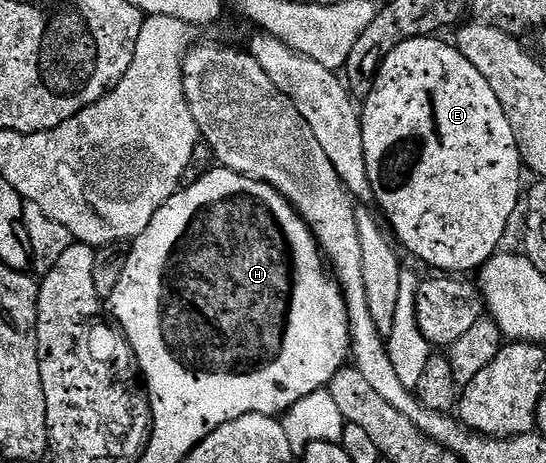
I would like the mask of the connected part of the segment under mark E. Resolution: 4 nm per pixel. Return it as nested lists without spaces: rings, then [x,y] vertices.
[[[442,37],[414,38],[405,40],[405,44],[397,44],[389,56],[379,66],[379,75],[375,77],[373,92],[361,106],[363,120],[363,139],[365,140],[365,164],[371,181],[371,193],[374,201],[379,201],[383,209],[382,217],[389,227],[390,233],[397,239],[398,245],[415,258],[420,258],[427,266],[432,266],[435,272],[463,272],[459,270],[478,271],[490,258],[494,258],[503,237],[507,234],[507,225],[515,214],[515,209],[521,206],[521,191],[523,186],[523,174],[525,167],[523,158],[517,148],[517,136],[513,136],[513,127],[509,125],[509,119],[505,117],[505,108],[501,108],[501,100],[497,100],[497,92],[489,88],[489,80],[461,56],[458,46],[450,41],[442,42]]]

